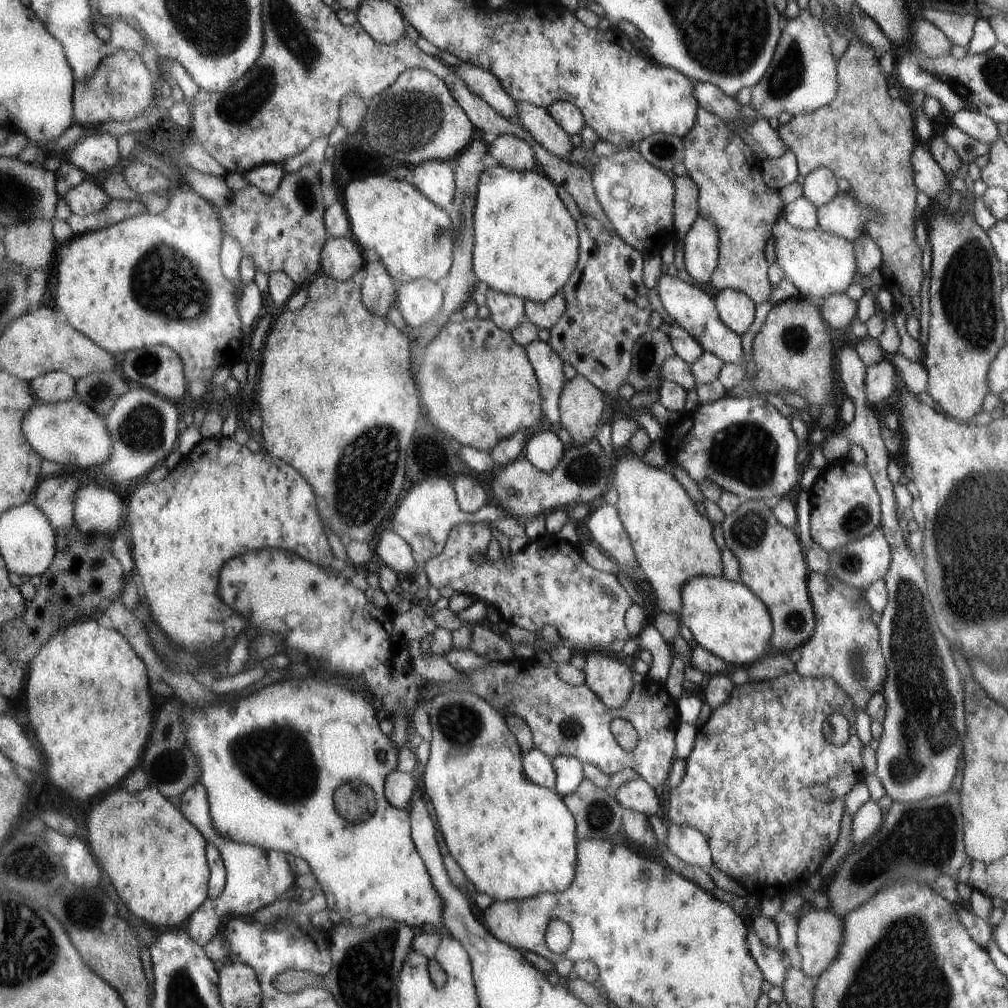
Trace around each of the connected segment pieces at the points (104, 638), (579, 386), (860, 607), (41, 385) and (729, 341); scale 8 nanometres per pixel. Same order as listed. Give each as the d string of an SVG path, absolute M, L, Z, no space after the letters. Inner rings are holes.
M86 618L54 635L30 664L30 718L46 752L48 774L56 786L68 790L78 800L88 800L112 790L120 780L124 782L140 766L156 722L148 668L133 644L118 629L102 626L95 618ZM74 664L84 674L74 672Z
M578 374L566 383L561 396L561 424L574 438L575 446L589 445L603 424L606 394L589 378Z
M808 571L807 591L815 614L813 635L802 645L800 661L795 670L813 679L832 679L852 699L855 708L864 711L873 694L882 693L887 677L887 666L880 648L880 633L872 623L873 608L865 599L864 590L848 586L832 574Z
M56 371L38 377L31 382L38 400L56 404L78 397L78 379L66 371Z
M671 269L662 275L658 288L663 306L668 314L684 327L704 348L704 352L715 354L723 363L739 363L743 358L741 336L730 330L721 320L713 294L687 284L679 279Z

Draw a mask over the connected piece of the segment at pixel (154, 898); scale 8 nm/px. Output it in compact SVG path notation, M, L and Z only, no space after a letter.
M158 787L132 794L128 790L116 790L102 800L102 804L90 816L90 844L108 870L116 890L134 916L157 926L161 931L178 928L191 918L209 900L211 866L209 842L205 834L184 816L176 801L168 800Z

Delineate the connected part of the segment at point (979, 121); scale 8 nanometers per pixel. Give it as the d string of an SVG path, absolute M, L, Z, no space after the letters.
M958 111L948 116L949 123L980 142L993 143L999 137L997 124L977 112Z

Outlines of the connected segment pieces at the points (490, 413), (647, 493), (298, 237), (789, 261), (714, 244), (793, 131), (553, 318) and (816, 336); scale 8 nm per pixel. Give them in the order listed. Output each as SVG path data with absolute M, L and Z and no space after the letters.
M476 317L475 319L461 320L461 318L453 319L444 326L439 336L428 346L425 353L425 361L420 368L419 384L422 385L423 400L430 410L430 416L432 420L444 430L448 432L450 436L454 436L456 440L460 440L462 445L470 445L480 449L481 451L492 452L500 442L513 437L519 430L528 429L536 431L540 428L540 418L544 416L543 400L542 400L542 389L541 382L538 376L536 376L536 370L528 358L528 350L525 346L522 346L515 338L512 333L502 330L495 322L494 319L482 319Z
M624 451L617 458L617 473L614 484L619 494L618 508L644 570L644 578L657 594L658 610L670 612L679 618L680 623L684 623L682 618L685 605L683 601L685 586L697 576L724 577L720 552L718 552L718 546L712 538L712 524L708 522L707 516L702 516L696 510L694 500L690 498L686 488L680 484L680 480L674 477L669 466L660 470L660 468L648 466L642 457Z
M319 165L304 166L302 170L288 173L280 190L273 195L264 194L257 186L250 184L247 190L237 192L233 202L226 209L219 210L225 224L225 232L233 234L238 240L244 256L254 257L257 270L263 270L269 277L276 271L290 274L298 286L308 286L316 276L324 272L323 253L330 234L325 219L326 204L324 204L324 186L320 178Z
M783 216L774 223L771 238L774 240L775 262L802 295L821 300L836 293L844 293L858 279L853 244L845 238L820 228L798 230L790 226Z
M700 213L694 219L692 228L684 239L686 269L698 284L710 288L709 282L719 257L718 229L710 217Z
M858 37L849 40L848 48L837 64L837 93L830 104L793 117L776 129L784 146L797 160L799 173L806 176L811 170L824 167L830 170L837 179L846 179L854 190L856 198L870 210L871 216L864 226L864 233L870 235L876 246L881 250L879 271L883 278L883 287L889 289L895 300L896 309L906 313L908 317L920 317L920 286L922 277L922 250L918 247L914 234L914 222L919 216L913 217L916 208L917 189L911 152L914 148L914 111L901 99L892 99L888 95L888 73L880 67L875 52L867 47Z
M563 292L558 293L556 297L550 299L547 303L534 301L525 301L525 303L528 318L541 329L549 328L551 331L569 309L567 296Z
M799 295L772 306L752 342L755 363L752 379L744 378L726 394L753 400L763 398L765 393L780 396L781 389L790 390L812 404L808 412L817 421L821 408L832 404L835 351L830 331L819 310Z

